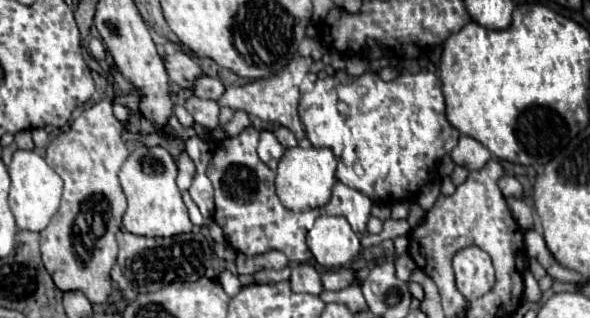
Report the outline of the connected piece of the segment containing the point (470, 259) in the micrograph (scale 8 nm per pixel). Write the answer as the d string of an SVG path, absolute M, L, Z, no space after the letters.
M468 246L454 256L456 286L468 300L476 300L492 290L494 286L494 268L490 256L476 248Z

